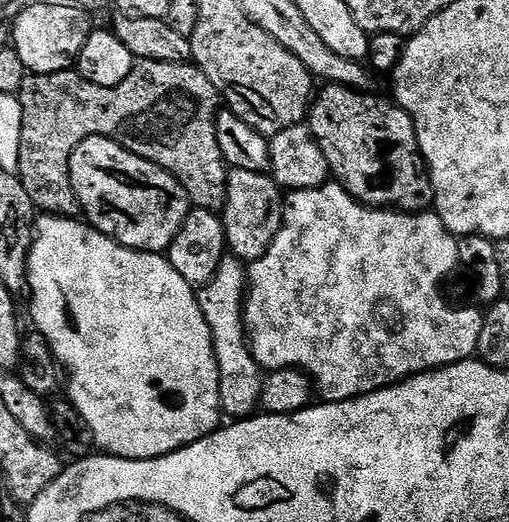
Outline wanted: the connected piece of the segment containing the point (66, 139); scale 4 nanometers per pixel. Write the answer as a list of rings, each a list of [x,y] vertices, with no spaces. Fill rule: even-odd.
[[[138,61],[131,76],[127,76],[123,84],[111,88],[91,84],[91,80],[73,68],[54,74],[29,74],[23,80],[19,97],[23,104],[23,132],[17,174],[38,211],[63,218],[77,218],[81,214],[81,205],[71,184],[69,161],[75,148],[79,148],[79,144],[91,136],[115,140],[123,148],[135,152],[135,156],[143,156],[143,160],[151,160],[151,164],[175,176],[196,209],[214,212],[223,210],[227,165],[216,140],[219,95],[211,80],[207,80],[196,64]]]

